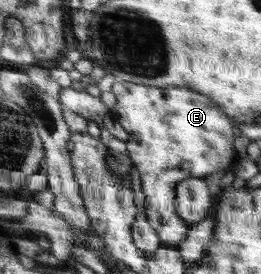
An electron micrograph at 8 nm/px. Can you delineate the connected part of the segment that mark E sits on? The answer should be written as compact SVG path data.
M117 80L111 88L112 94L116 97L114 108L109 110L112 119L130 134L126 141L126 150L134 167L140 173L142 192L145 196L145 212L150 226L156 230L162 244L178 246L187 239L193 231L190 224L174 210L174 188L178 182L196 177L206 178L208 172L225 171L226 166L232 162L234 148L234 122L226 116L226 113L216 105L216 102L204 94L188 88L174 87L149 87L143 84L134 84Z

